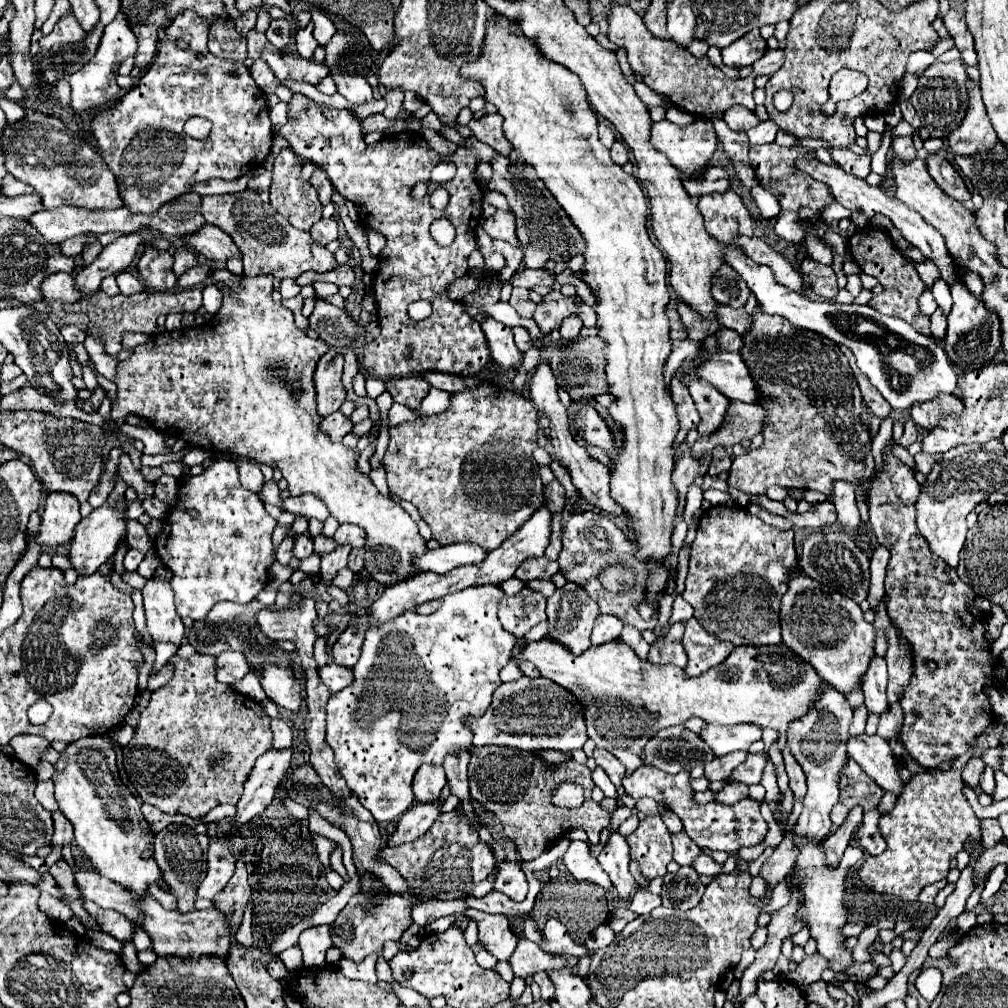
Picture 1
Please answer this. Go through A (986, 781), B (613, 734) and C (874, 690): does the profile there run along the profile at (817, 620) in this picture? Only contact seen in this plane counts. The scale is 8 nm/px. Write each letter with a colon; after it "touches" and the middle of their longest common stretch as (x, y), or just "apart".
A: apart
B: touches (806, 660)
C: touches (866, 671)

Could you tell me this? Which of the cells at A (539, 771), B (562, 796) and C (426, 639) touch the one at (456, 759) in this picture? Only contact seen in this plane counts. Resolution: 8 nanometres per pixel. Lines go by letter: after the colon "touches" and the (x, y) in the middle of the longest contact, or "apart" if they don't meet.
A: touches (467, 772)
B: apart
C: touches (454, 750)

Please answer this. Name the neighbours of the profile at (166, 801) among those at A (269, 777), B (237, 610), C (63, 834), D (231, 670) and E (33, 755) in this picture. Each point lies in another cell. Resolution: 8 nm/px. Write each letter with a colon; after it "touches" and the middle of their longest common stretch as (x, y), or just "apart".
A: touches (248, 776)
B: touches (205, 653)
C: apart
D: touches (215, 675)
E: apart

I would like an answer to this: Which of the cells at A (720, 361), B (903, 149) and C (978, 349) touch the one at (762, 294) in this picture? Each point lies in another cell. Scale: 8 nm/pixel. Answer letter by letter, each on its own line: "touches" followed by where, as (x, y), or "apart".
A: apart
B: apart
C: touches (944, 350)

